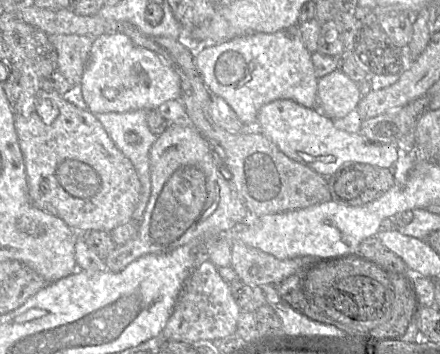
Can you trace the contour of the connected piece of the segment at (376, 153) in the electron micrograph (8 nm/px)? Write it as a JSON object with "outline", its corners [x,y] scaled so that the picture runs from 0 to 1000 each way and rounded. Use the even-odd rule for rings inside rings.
{"outline":[[[657,280],[623,282],[595,299],[586,316],[582,364],[659,449],[739,500],[757,494],[786,460],[893,475],[909,446],[909,427],[898,407],[841,401],[816,373],[773,367],[723,305],[698,305]]]}

